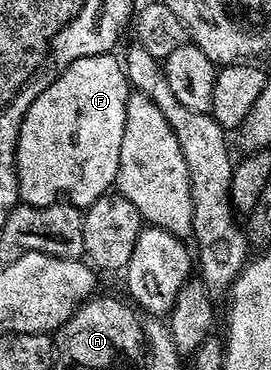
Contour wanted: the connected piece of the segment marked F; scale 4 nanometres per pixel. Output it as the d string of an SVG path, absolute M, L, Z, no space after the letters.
M108 53L75 60L75 64L60 71L35 104L27 108L17 145L17 193L24 205L56 206L67 200L70 206L84 208L114 189L131 87L122 59L113 57L117 56Z

